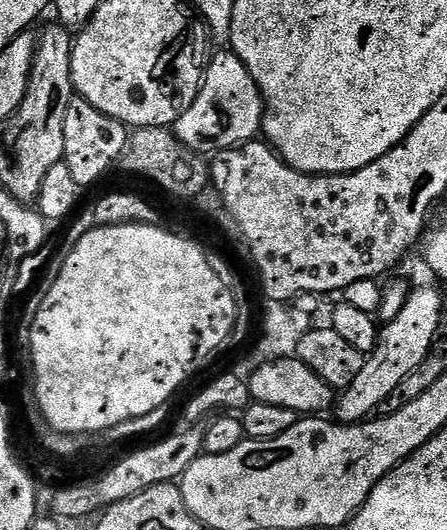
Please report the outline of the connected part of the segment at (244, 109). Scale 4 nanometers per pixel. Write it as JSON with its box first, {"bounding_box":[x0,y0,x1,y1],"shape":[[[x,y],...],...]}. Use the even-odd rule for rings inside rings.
{"bounding_box":[172,50,262,154],"shape":[[[232,50],[226,52],[213,53],[209,61],[206,75],[202,78],[202,88],[198,92],[196,102],[184,110],[184,114],[175,124],[172,125],[172,131],[184,147],[190,148],[193,152],[199,154],[213,153],[215,150],[224,148],[237,148],[239,144],[247,144],[255,139],[262,132],[262,95],[244,62]]]}

